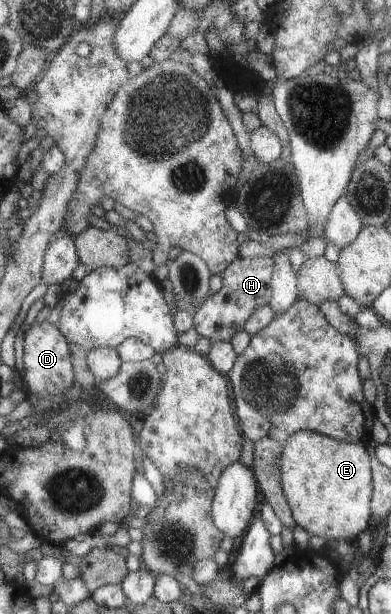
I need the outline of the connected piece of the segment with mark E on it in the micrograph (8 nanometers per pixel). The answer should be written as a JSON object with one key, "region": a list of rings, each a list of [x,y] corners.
{"region":[[[300,431],[283,442],[282,488],[297,524],[311,536],[354,542],[373,520],[373,459],[366,444],[342,442],[312,431]]]}

